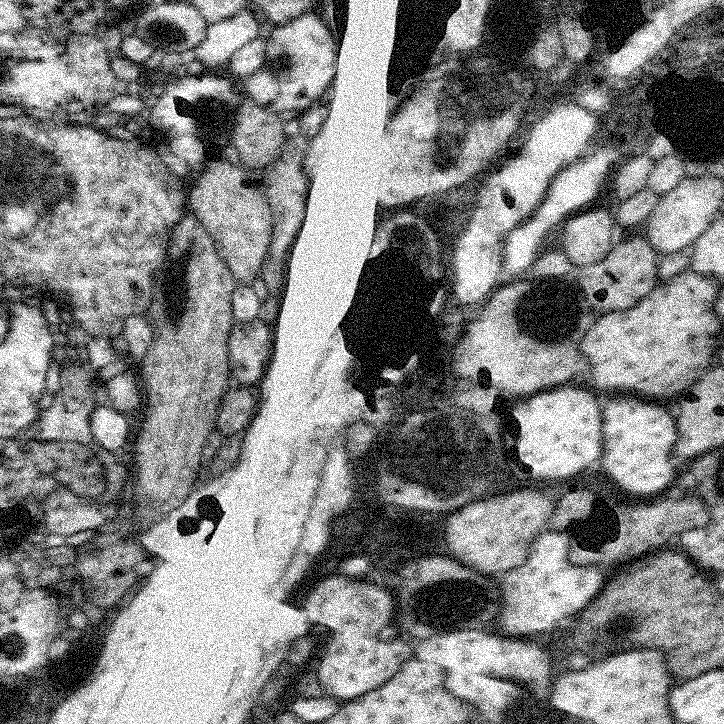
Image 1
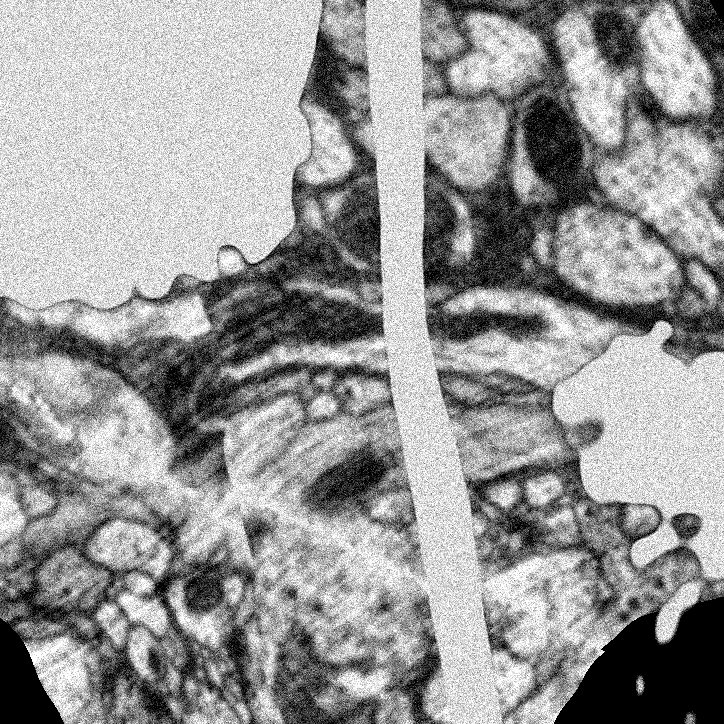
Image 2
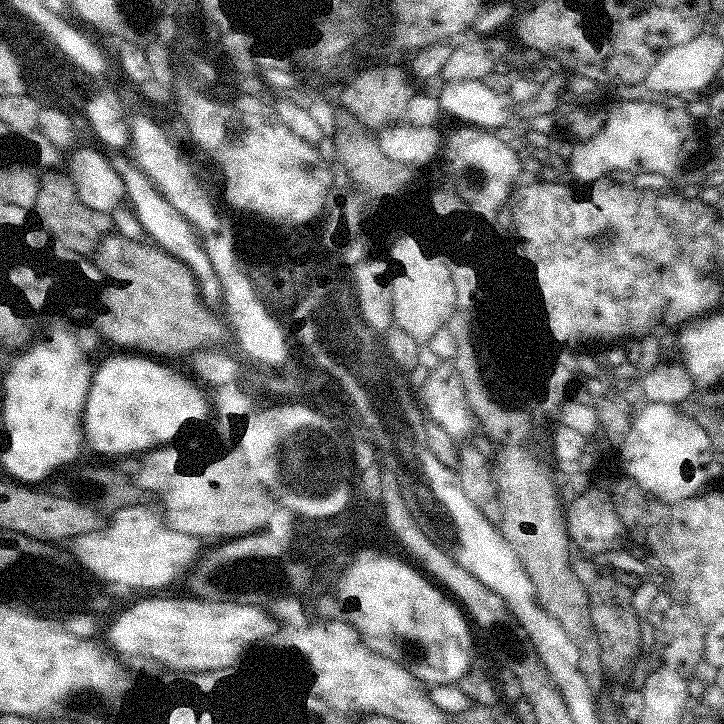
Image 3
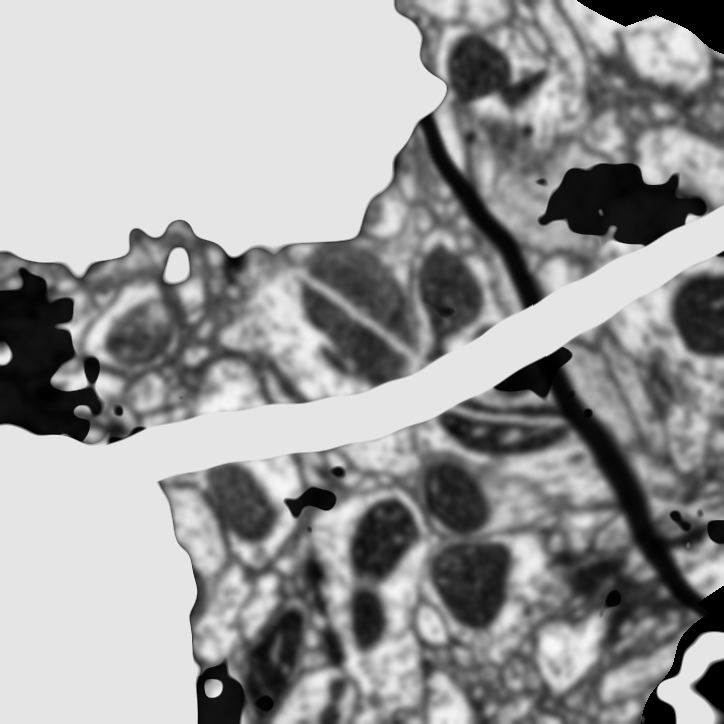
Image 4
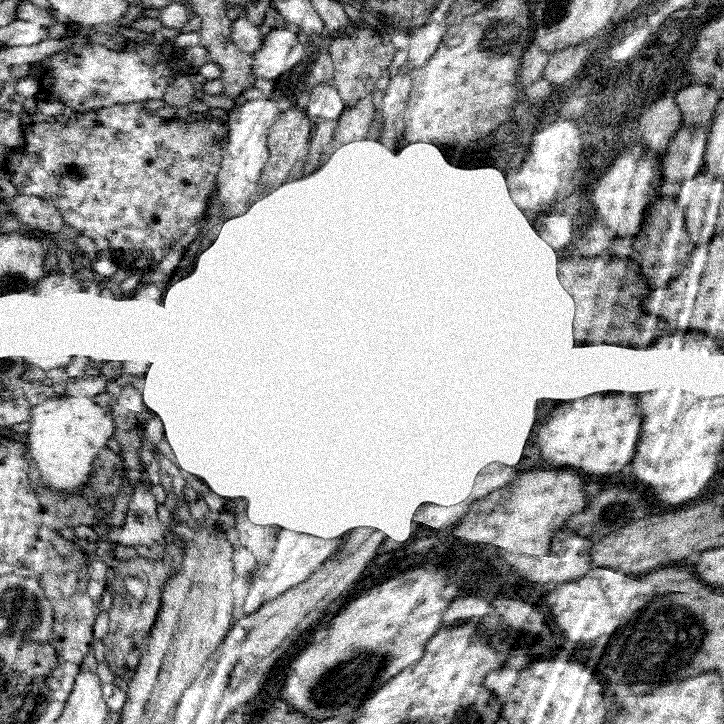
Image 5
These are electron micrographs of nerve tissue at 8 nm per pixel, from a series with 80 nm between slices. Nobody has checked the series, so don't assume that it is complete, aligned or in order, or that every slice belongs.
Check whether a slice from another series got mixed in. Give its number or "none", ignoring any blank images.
4

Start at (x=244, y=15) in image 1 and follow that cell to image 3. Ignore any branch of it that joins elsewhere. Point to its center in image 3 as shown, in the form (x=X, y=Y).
(x=468, y=100)

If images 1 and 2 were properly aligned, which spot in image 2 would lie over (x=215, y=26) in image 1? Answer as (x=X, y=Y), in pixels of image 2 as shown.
(x=132, y=625)

